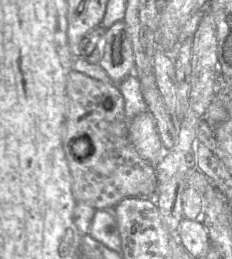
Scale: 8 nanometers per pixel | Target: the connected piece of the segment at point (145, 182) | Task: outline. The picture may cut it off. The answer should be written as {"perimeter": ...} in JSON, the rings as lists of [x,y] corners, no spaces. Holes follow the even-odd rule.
{"perimeter":[[[71,70],[68,74],[66,87],[67,114],[63,127],[63,148],[72,177],[72,194],[77,202],[83,202],[95,210],[110,210],[119,202],[128,197],[154,199],[157,195],[157,176],[149,162],[140,157],[129,135],[129,123],[125,114],[124,99],[118,89],[118,84],[108,84],[91,78],[81,72]],[[104,101],[113,101],[110,110],[104,108]],[[78,136],[87,136],[93,152],[86,159],[76,158],[71,151],[71,142]]]}

